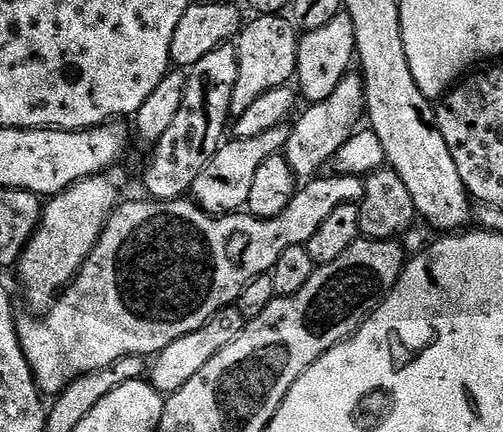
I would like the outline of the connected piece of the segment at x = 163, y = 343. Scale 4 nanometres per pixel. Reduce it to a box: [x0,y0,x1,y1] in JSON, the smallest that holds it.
[16,174,365,398]

